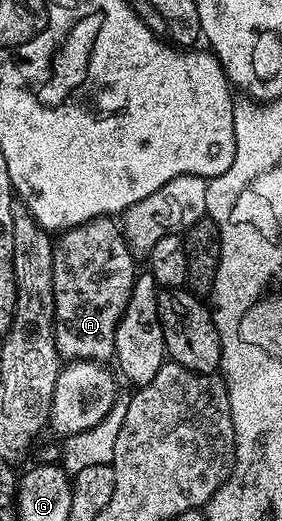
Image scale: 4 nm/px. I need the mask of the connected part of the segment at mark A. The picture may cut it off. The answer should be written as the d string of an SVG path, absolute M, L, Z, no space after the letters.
M112 217L71 227L54 244L55 345L59 355L66 361L109 360L115 354L118 321L130 301L138 274L134 252Z

